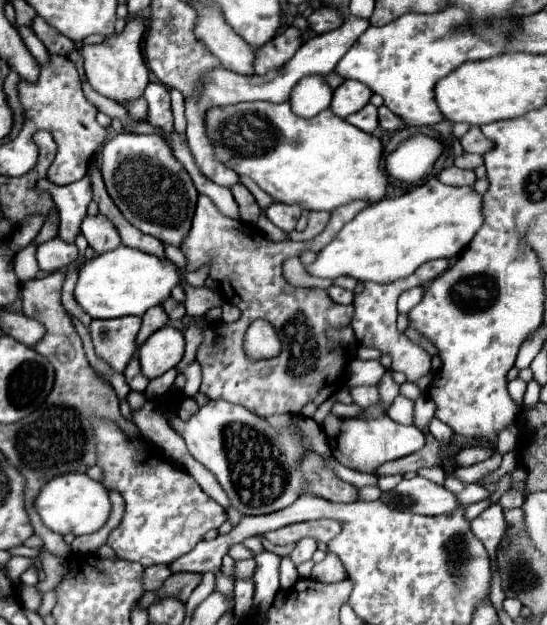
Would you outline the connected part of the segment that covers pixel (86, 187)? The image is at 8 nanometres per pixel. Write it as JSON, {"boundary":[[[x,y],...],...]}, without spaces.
{"boundary":[[[96,158],[90,160],[88,174],[68,186],[56,186],[47,179],[38,181],[38,188],[52,194],[52,200],[56,202],[56,208],[60,212],[58,236],[66,238],[66,242],[74,242],[76,234],[80,232],[80,222],[86,216],[86,206],[92,200],[92,170],[98,170]]]}

